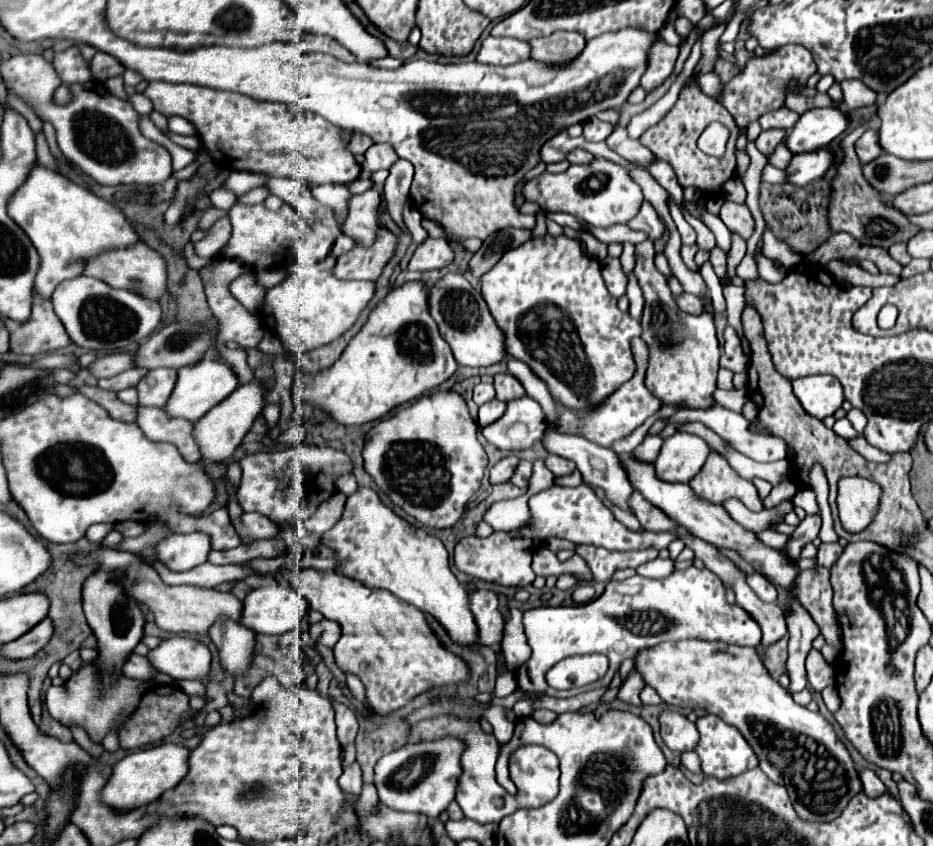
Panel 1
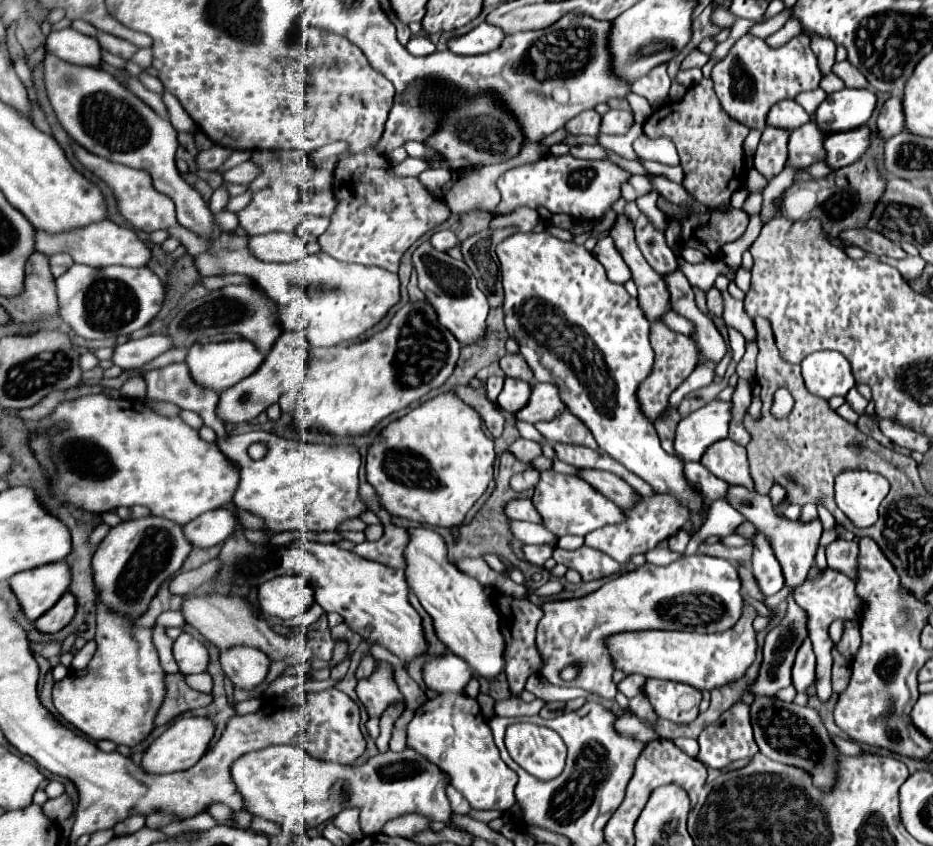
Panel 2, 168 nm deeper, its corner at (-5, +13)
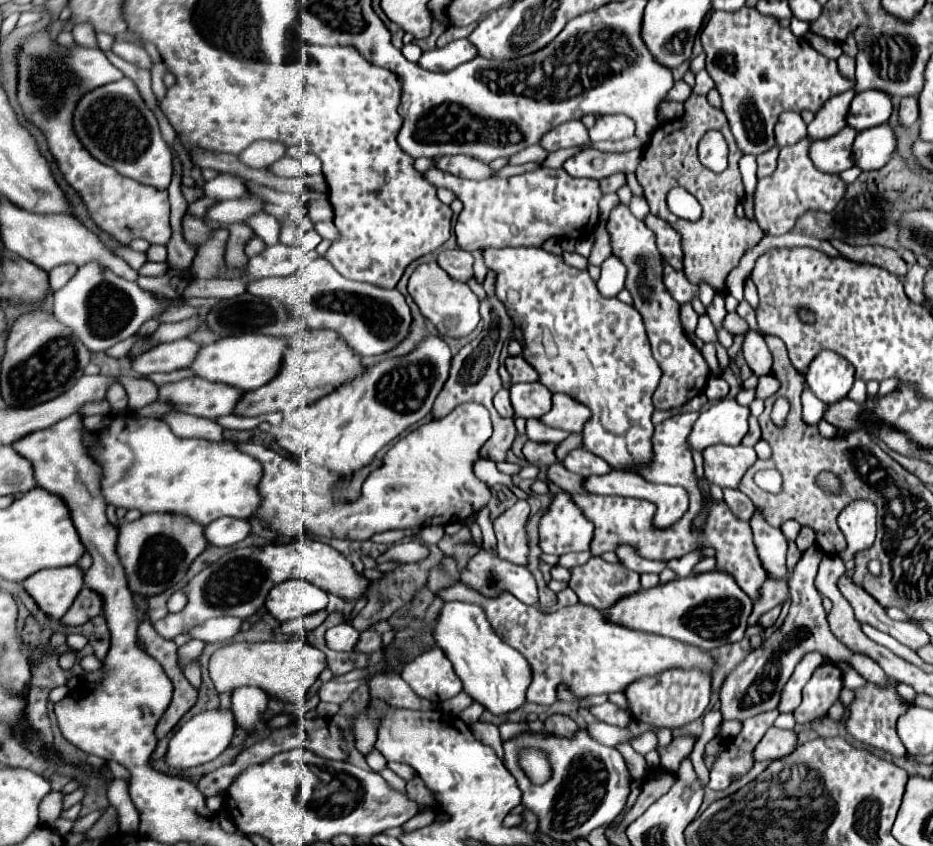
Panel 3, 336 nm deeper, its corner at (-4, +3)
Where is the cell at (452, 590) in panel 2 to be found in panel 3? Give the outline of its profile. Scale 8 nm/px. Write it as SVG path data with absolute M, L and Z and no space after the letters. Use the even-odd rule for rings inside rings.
M450 601L444 603L438 613L438 623L434 627L434 641L452 661L456 675L464 683L464 691L494 715L508 713L524 705L526 689L532 681L530 665L516 649L506 645L492 629L490 621L484 617L484 609L478 605Z

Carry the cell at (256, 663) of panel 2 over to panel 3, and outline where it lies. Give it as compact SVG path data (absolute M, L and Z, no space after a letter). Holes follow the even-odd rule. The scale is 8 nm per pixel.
M252 685L240 687L232 691L232 711L236 717L236 723L248 729L264 729L262 713L266 709L268 695L262 689L254 689Z

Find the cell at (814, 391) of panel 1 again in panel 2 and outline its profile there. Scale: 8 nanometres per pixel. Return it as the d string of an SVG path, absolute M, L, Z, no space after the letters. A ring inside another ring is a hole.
M817 351L803 359L801 363L803 379L807 389L823 399L835 395L847 395L855 385L849 361L837 351Z

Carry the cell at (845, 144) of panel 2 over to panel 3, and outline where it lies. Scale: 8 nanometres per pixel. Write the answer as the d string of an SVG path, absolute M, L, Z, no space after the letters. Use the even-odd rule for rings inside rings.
M888 125L872 127L858 133L858 137L854 139L852 161L862 171L880 169L882 165L886 165L894 149L896 149L896 139Z

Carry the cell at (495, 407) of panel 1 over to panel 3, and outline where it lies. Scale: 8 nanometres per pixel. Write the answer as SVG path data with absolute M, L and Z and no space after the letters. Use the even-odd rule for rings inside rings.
M518 383L510 387L510 401L514 417L542 417L552 407L552 393L542 383Z

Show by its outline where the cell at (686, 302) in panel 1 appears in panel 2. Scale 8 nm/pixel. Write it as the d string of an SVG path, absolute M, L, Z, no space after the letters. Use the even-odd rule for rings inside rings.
M715 287L707 293L707 307L715 317L723 317L723 295Z

